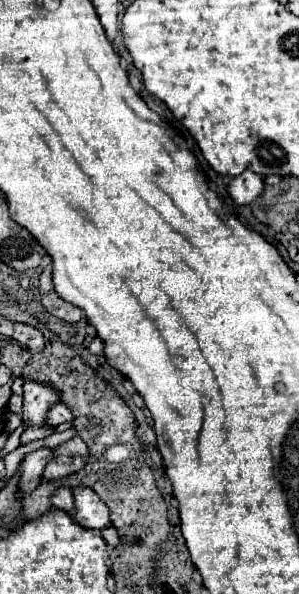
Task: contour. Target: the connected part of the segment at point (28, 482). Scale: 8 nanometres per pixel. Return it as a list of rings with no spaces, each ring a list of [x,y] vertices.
[[[40,448],[32,454],[26,454],[18,474],[20,474],[20,494],[30,494],[42,478],[42,470],[48,464],[48,460],[52,458],[52,450],[50,448]]]

